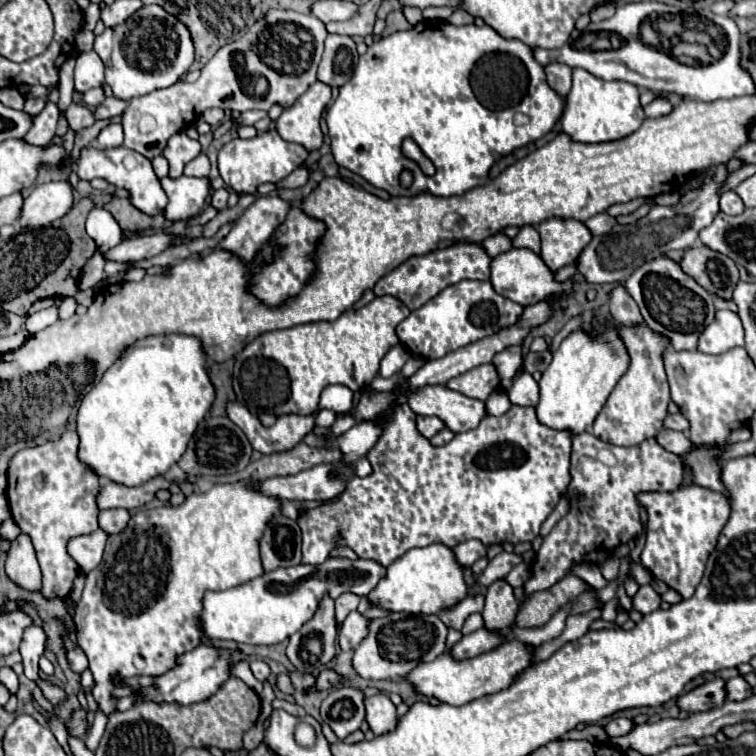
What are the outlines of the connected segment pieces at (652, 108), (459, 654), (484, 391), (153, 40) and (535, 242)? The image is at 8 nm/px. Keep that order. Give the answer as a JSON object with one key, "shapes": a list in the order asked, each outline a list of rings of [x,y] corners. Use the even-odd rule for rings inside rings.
{"shapes":[[[[656,95],[656,99],[644,107],[646,117],[662,117],[670,113],[670,99],[666,95]]],[[[484,627],[470,633],[470,635],[464,635],[456,645],[452,645],[450,649],[450,655],[456,659],[456,661],[462,661],[462,659],[470,659],[470,657],[476,657],[480,653],[486,653],[490,649],[494,649],[498,645],[496,637],[486,631]]],[[[490,363],[480,365],[480,367],[474,367],[454,379],[450,379],[446,383],[446,387],[454,389],[466,397],[486,401],[490,397],[490,393],[494,393],[498,389],[498,373]]],[[[144,5],[124,23],[106,27],[94,41],[94,51],[106,65],[106,83],[120,99],[134,99],[180,81],[194,63],[194,41],[188,27],[160,5]]],[[[524,225],[520,233],[512,239],[512,243],[514,247],[526,247],[526,249],[532,249],[534,253],[540,253],[540,233],[532,225]]]]}

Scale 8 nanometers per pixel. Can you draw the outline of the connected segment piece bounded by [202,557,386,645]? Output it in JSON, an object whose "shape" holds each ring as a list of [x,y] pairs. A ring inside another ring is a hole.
{"shape":[[[328,557],[322,565],[292,565],[282,567],[244,585],[226,589],[226,591],[210,591],[204,597],[202,609],[202,629],[214,639],[232,639],[248,645],[278,645],[292,637],[296,631],[308,623],[320,601],[328,595],[338,599],[344,593],[354,593],[360,597],[368,597],[370,591],[376,589],[380,579],[386,577],[386,567],[372,559],[346,559],[346,557]]]}

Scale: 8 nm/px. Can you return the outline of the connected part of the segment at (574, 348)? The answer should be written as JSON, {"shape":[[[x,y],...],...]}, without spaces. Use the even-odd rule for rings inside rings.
{"shape":[[[602,325],[596,327],[592,335],[584,331],[574,331],[568,335],[560,349],[554,351],[554,359],[540,379],[540,401],[536,405],[538,421],[556,431],[570,431],[572,435],[580,435],[588,431],[606,403],[612,387],[620,379],[620,375],[628,367],[626,349],[622,349],[622,341],[618,341],[618,333],[612,329],[602,331]]]}

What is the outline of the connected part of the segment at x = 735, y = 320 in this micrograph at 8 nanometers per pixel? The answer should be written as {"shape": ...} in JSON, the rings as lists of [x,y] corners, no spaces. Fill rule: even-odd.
{"shape":[[[716,311],[714,321],[702,331],[698,339],[698,351],[710,355],[720,355],[742,345],[744,345],[742,321],[732,311]]]}

